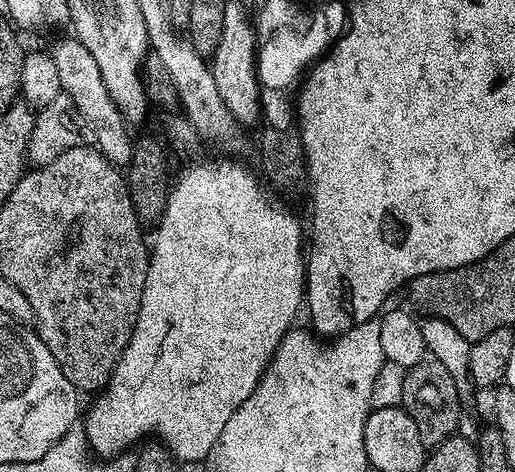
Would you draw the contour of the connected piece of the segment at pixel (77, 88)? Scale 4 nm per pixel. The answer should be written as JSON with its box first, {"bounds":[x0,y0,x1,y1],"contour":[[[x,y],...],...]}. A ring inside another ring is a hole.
{"bounds":[51,39,134,165],"contour":[[[61,39],[51,54],[55,61],[55,69],[59,72],[59,81],[64,94],[69,95],[71,101],[78,107],[79,113],[89,123],[92,131],[92,142],[103,158],[114,165],[128,165],[133,156],[134,136],[129,136],[131,130],[121,110],[115,105],[111,93],[107,93],[107,85],[103,85],[103,73],[99,73],[99,65],[95,65],[95,57],[87,53],[84,45],[76,39]]]}

